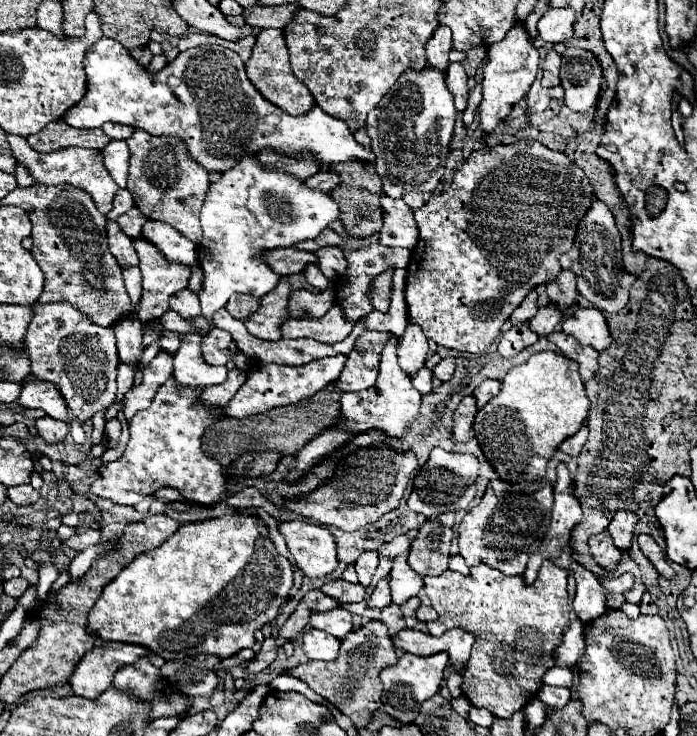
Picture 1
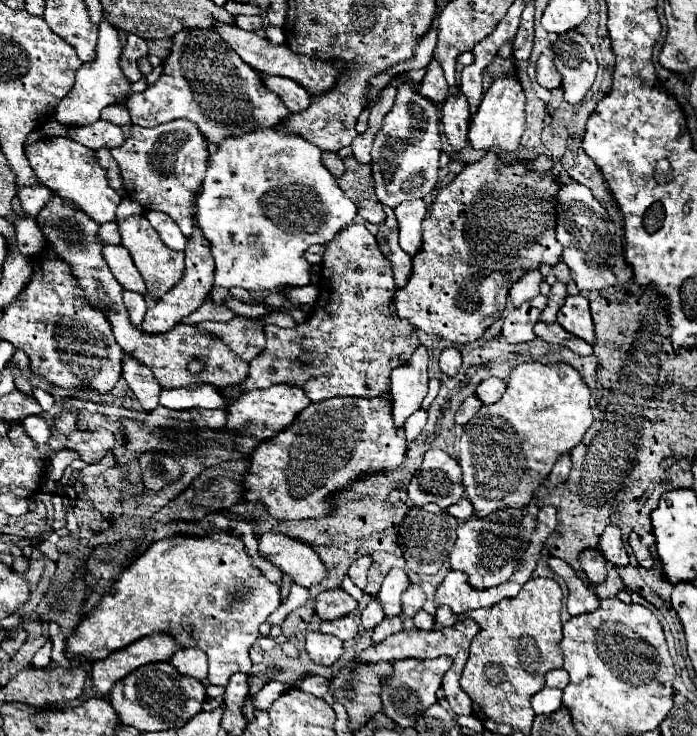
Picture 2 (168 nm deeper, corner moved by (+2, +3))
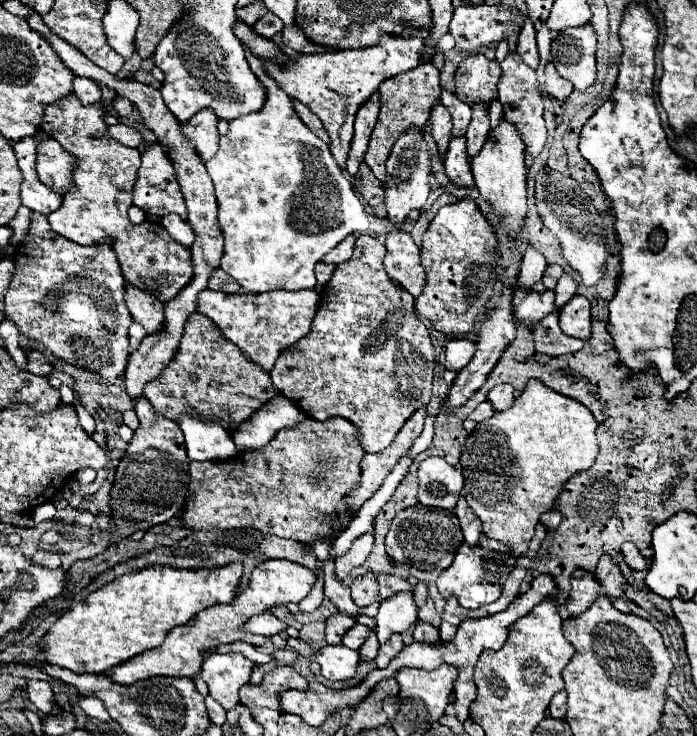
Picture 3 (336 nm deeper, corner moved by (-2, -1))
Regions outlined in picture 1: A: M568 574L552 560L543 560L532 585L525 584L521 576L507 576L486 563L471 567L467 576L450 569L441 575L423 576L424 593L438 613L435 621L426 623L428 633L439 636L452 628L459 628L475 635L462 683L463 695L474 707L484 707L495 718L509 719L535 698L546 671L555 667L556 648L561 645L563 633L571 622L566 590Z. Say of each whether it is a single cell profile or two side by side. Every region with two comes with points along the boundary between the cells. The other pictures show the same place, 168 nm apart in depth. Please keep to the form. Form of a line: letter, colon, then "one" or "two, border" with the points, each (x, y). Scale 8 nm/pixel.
A: one

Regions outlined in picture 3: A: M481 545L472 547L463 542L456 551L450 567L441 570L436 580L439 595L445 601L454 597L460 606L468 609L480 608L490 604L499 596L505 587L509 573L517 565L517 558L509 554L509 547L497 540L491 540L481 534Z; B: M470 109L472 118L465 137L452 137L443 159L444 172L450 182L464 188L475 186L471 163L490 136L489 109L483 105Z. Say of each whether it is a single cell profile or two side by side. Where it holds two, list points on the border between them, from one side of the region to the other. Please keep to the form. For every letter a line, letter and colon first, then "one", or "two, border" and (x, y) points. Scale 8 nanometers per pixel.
A: one
B: two, border (465, 137), (466, 159), (470, 163)

